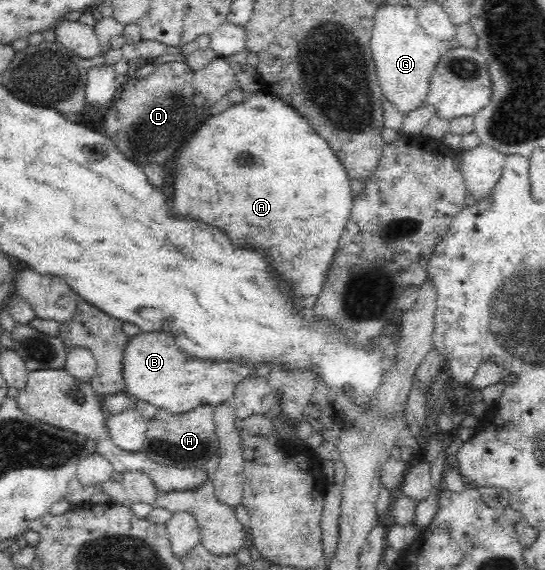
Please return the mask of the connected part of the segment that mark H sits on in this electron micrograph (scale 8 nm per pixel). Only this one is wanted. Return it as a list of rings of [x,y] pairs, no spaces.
[[[205,403],[182,414],[172,414],[163,408],[157,409],[152,420],[148,421],[142,452],[150,460],[167,467],[195,469],[217,457],[220,449],[220,439],[216,434],[214,422],[214,407]]]

